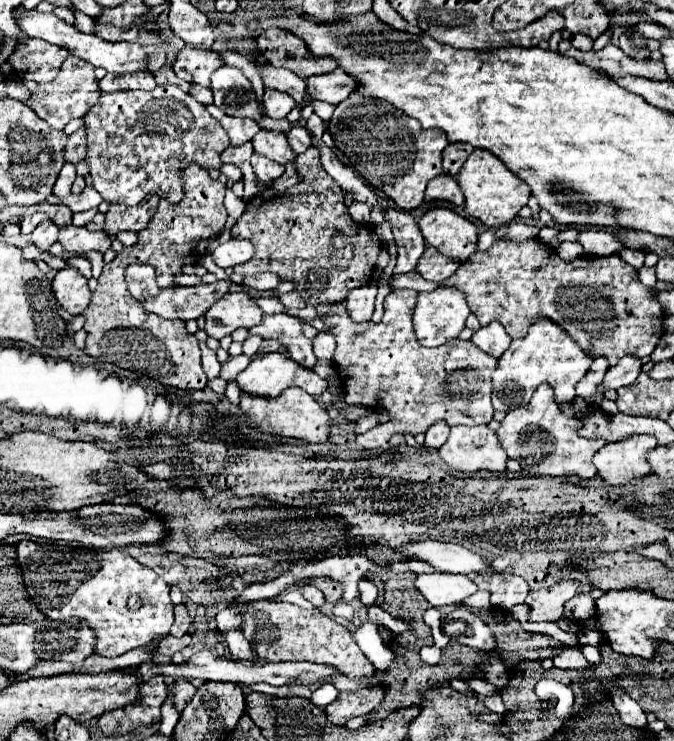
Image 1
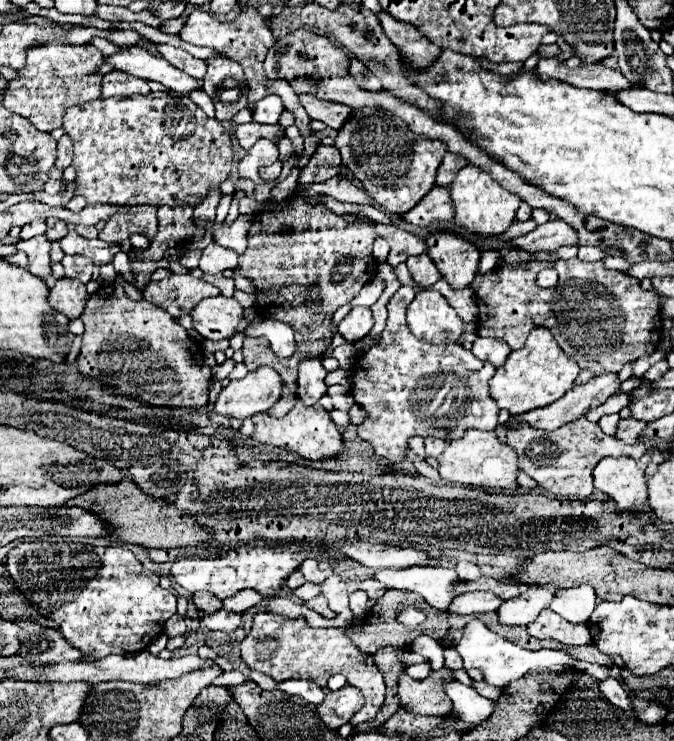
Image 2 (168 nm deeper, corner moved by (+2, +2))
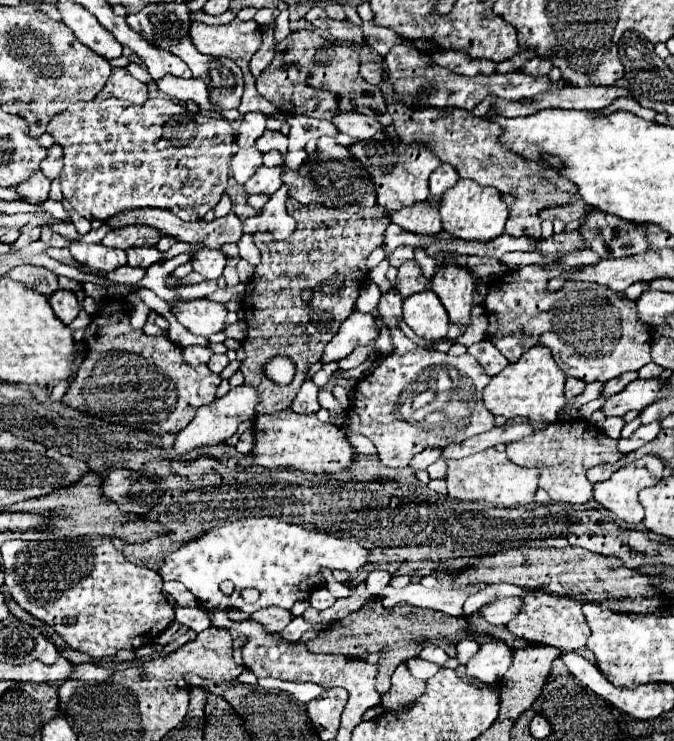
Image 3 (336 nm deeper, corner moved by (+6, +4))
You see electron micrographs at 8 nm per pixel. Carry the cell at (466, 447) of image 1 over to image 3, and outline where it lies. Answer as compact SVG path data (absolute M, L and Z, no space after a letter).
M494 448L470 454L466 458L444 458L448 464L446 470L446 486L450 498L464 500L486 500L494 506L526 506L534 502L534 492L538 490L538 470L522 468L514 464L506 452L498 452Z

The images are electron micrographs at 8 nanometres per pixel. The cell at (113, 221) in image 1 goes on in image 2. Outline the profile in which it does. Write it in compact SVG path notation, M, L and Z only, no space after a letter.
M132 206L128 208L128 212L114 214L106 222L98 238L108 244L120 244L132 234L144 234L146 238L154 238L156 232L158 232L156 208L154 206Z

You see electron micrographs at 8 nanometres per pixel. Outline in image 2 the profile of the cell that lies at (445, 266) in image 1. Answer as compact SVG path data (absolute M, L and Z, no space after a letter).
M428 254L410 256L410 258L406 260L406 264L408 264L408 270L410 270L410 274L412 274L412 280L418 284L420 290L434 286L434 284L442 278L440 272L434 268L434 262L430 260Z

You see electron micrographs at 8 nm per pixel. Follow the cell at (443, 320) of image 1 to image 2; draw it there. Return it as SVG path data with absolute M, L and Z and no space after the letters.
M436 290L416 292L408 306L408 326L414 336L430 344L456 342L464 332L462 318Z

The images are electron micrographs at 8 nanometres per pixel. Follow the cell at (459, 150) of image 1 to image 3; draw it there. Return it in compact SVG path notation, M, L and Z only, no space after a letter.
M440 164L432 174L430 174L430 198L440 200L442 194L458 182L458 172L450 164Z

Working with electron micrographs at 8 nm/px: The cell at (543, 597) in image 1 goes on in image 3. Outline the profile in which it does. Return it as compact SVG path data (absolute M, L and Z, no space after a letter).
M514 596L514 598L502 598L502 600L494 600L486 606L480 608L480 614L490 622L490 624L508 624L510 620L514 620L520 612L522 612L522 598Z

